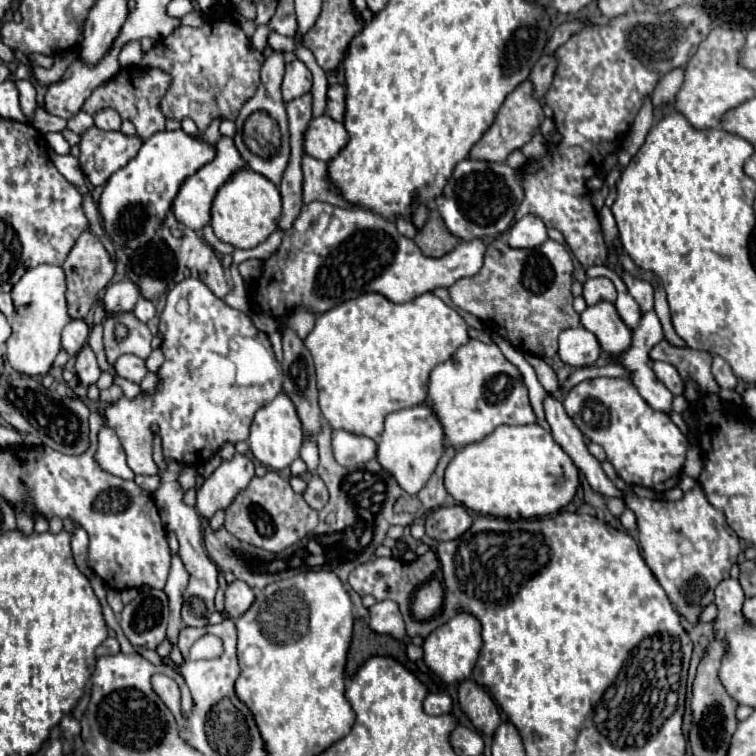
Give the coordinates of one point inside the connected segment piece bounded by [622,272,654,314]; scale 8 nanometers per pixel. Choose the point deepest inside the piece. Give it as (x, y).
(642, 292)

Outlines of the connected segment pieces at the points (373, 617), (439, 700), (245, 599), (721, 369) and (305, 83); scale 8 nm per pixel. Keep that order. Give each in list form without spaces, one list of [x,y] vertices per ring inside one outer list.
[[[384,600],[384,602],[376,602],[370,608],[370,620],[368,620],[370,630],[374,630],[376,634],[388,634],[396,640],[402,640],[406,636],[404,632],[404,620],[402,614],[396,606],[396,602],[392,600]]]
[[[428,694],[424,700],[424,712],[430,716],[442,716],[452,710],[452,700],[446,694]]]
[[[234,580],[226,586],[224,610],[232,620],[236,620],[240,614],[244,614],[252,606],[252,602],[254,602],[254,592],[246,582]]]
[[[714,356],[712,374],[714,374],[716,382],[720,384],[720,388],[736,388],[736,384],[738,384],[738,378],[736,378],[736,374],[732,372],[730,364],[728,364],[726,360],[722,360],[720,356]]]
[[[300,60],[286,64],[286,74],[284,74],[284,82],[282,82],[284,102],[290,102],[298,96],[308,94],[310,88],[312,88],[312,74],[306,68],[306,64]]]

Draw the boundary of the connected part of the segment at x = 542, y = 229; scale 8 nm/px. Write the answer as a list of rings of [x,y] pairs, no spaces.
[[[534,214],[516,220],[516,224],[508,230],[508,244],[512,248],[536,248],[546,240],[548,240],[546,226]]]

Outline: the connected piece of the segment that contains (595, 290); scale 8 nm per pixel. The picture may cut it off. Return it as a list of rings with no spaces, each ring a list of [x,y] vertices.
[[[588,278],[584,282],[582,296],[584,296],[588,306],[594,306],[594,304],[598,304],[602,300],[614,302],[616,300],[616,288],[608,278]]]

